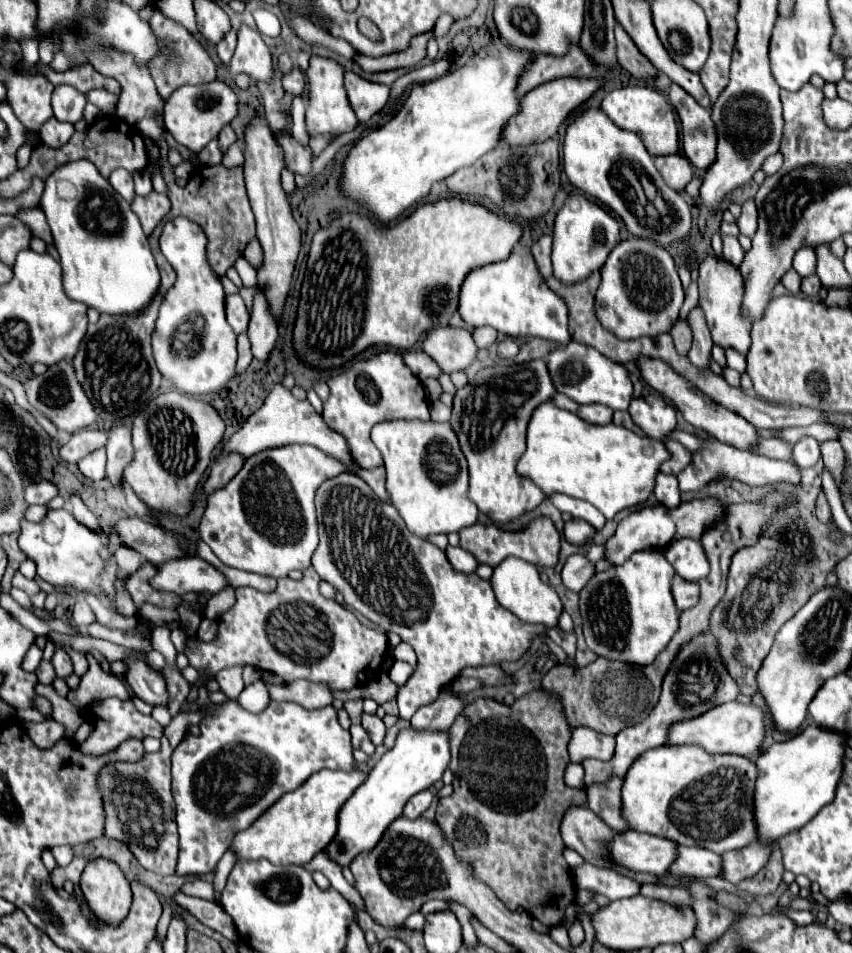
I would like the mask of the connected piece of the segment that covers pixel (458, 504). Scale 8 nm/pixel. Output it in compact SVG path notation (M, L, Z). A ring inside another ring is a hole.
M381 422L373 428L371 438L385 460L387 490L391 494L391 502L413 534L421 538L427 538L431 534L449 534L477 522L479 508L469 500L467 494L467 460L449 422Z

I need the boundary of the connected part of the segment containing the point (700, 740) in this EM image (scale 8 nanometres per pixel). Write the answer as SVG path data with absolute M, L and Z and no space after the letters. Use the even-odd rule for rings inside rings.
M725 702L717 708L711 708L705 714L699 714L697 718L679 720L669 726L667 742L673 746L691 744L701 746L709 754L739 754L747 758L757 758L761 750L765 724L763 724L763 712L753 704L739 704L739 702Z

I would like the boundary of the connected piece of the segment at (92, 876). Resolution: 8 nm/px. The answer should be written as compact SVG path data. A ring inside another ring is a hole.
M87 862L79 884L89 908L101 922L117 926L125 920L131 908L131 886L115 862Z

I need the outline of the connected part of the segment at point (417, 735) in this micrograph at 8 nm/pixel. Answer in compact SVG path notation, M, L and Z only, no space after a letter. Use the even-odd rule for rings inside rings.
M403 730L397 736L395 746L377 762L367 780L349 796L339 810L339 828L335 840L323 850L331 860L337 860L341 868L363 852L371 852L381 840L385 828L403 814L407 800L441 780L443 770L449 766L449 734L447 732L415 732Z

